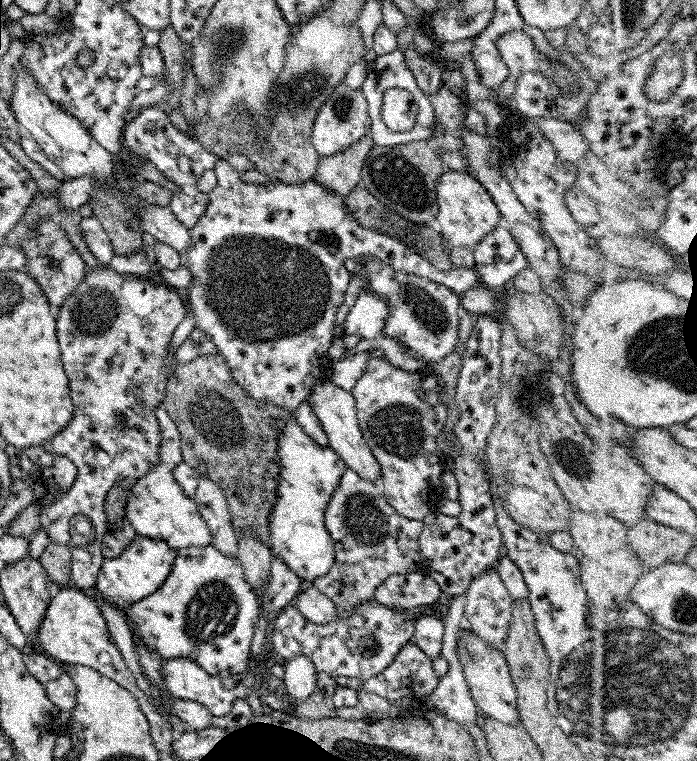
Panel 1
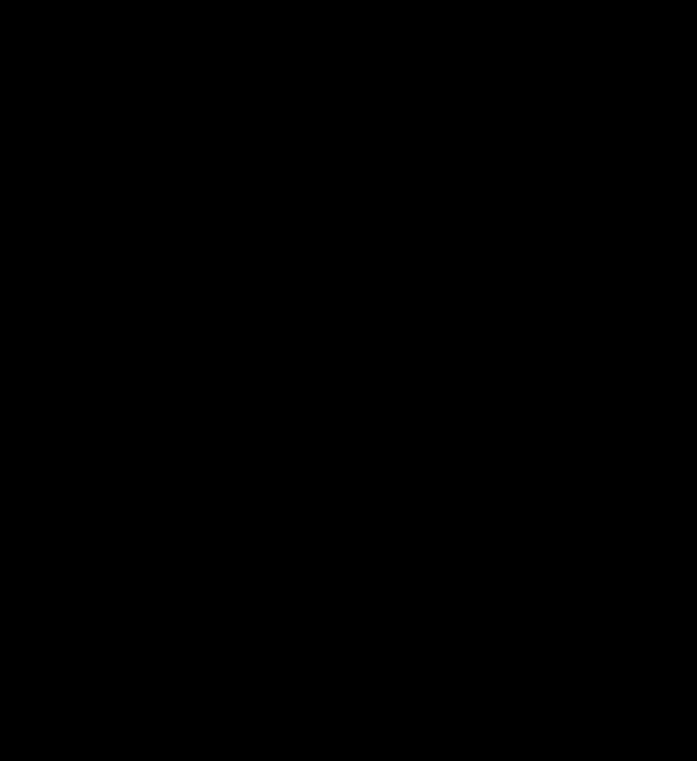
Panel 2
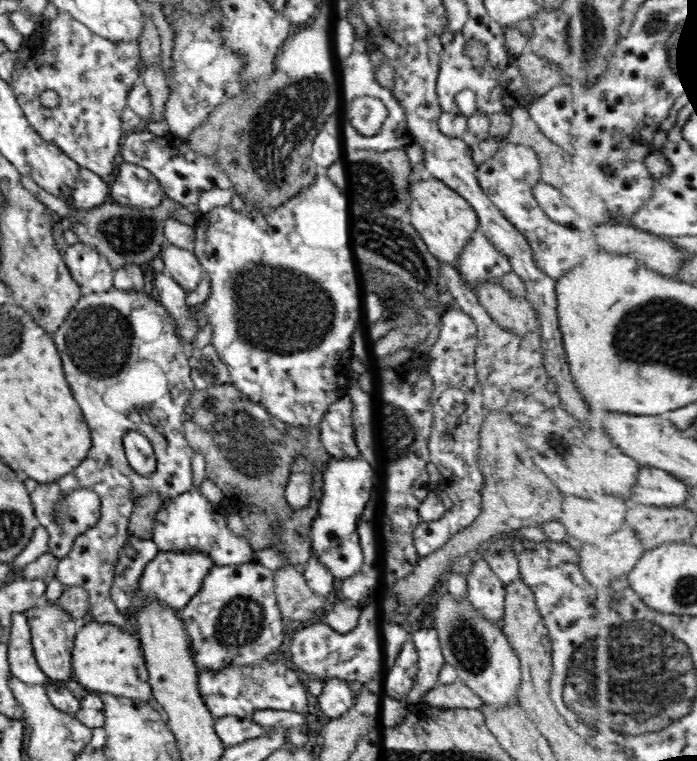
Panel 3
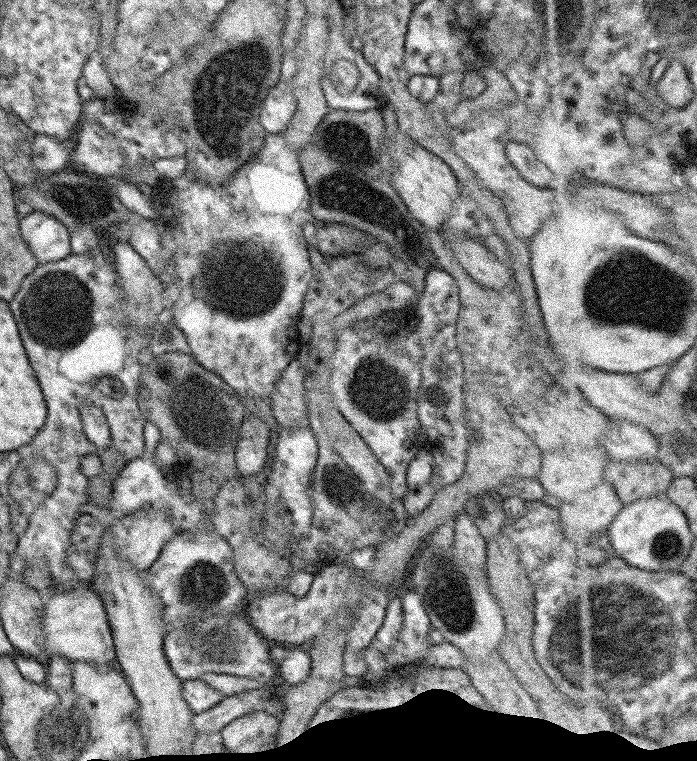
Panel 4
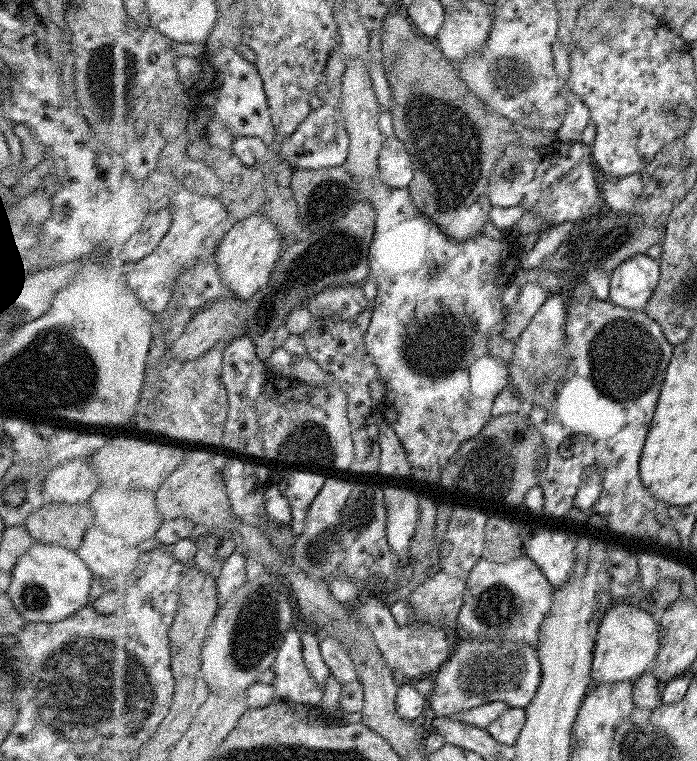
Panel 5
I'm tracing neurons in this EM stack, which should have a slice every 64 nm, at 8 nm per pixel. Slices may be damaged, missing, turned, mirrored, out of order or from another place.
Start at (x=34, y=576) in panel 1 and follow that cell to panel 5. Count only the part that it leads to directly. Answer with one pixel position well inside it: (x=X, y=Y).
(x=680, y=629)

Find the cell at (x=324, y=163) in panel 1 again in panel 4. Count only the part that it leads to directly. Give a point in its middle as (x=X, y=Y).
(x=311, y=109)

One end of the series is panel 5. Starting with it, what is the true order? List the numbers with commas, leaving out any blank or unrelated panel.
5, 4, 3, 1

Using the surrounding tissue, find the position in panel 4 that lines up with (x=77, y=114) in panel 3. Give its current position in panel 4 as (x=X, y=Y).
(x=35, y=82)

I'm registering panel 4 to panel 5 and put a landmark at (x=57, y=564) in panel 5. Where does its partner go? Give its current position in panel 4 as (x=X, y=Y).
(x=642, y=515)

